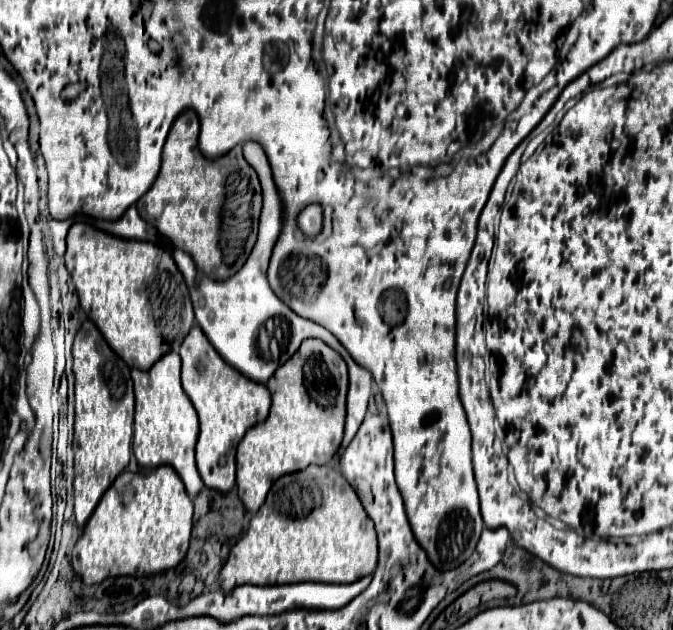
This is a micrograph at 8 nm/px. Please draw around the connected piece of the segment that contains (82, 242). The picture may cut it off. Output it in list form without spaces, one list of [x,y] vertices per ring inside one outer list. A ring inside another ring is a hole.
[[[75,222],[67,234],[65,262],[77,288],[81,308],[95,322],[107,344],[131,368],[139,370],[151,368],[163,356],[163,338],[157,332],[147,294],[149,276],[155,272],[157,252],[159,248],[153,242],[123,240],[85,222]]]

